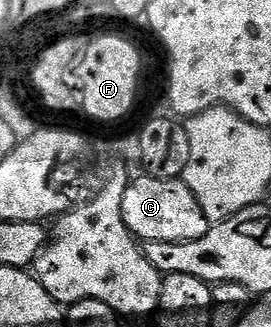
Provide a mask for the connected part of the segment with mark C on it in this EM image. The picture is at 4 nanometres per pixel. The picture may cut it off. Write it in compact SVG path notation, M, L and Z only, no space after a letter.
M141 178L127 186L122 206L122 216L135 239L146 243L187 243L204 237L204 233L210 231L212 224L204 217L204 209L200 209L192 189L188 189L181 179Z

